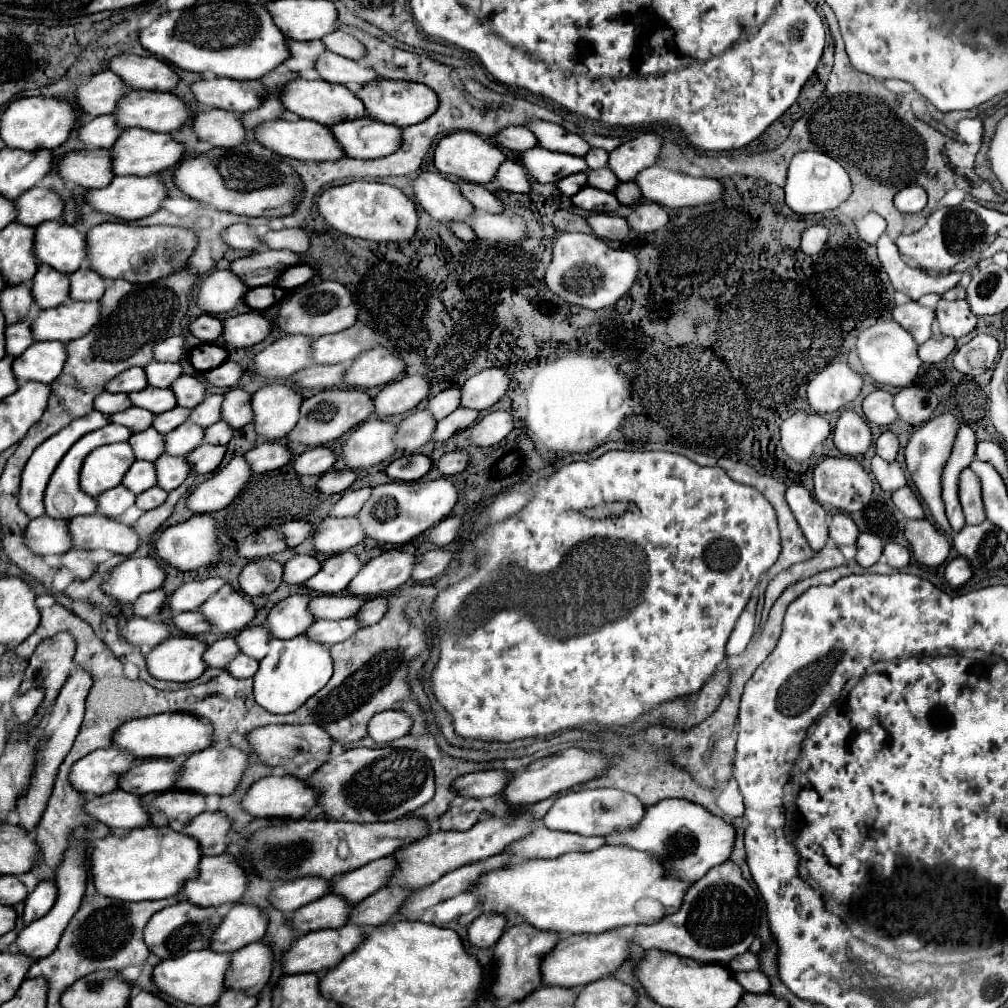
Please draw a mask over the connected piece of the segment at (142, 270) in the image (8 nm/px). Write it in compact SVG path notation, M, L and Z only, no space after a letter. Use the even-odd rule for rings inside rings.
M107 221L95 225L87 233L87 261L93 271L105 279L127 279L129 283L155 283L175 271L187 267L189 257L197 247L197 235L183 227L155 225L137 227L123 221Z

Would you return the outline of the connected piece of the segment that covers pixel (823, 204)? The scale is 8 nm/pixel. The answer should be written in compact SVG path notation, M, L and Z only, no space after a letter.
M815 151L797 153L791 159L789 173L787 173L787 185L785 185L785 203L791 211L799 215L815 215L837 209L849 195L851 195L851 179L847 171L831 157Z

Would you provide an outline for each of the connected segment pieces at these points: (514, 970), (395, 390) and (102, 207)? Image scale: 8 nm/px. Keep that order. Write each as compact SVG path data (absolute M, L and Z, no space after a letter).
M519 923L511 929L507 929L503 933L503 937L497 941L497 945L493 947L495 951L495 959L497 959L497 979L493 983L493 997L497 999L511 999L511 1001L519 1001L523 997L527 997L531 991L535 991L537 987L543 985L541 979L541 959L557 945L559 935L551 933L551 931L539 931L535 927L531 927L529 923Z
M407 375L401 381L393 381L381 389L373 399L375 413L381 417L393 417L415 409L431 393L431 381L421 375Z
M157 175L115 177L111 181L111 185L103 187L103 189L93 189L93 191L87 193L87 203L95 211L115 215L115 217L119 217L123 221L135 221L135 219L141 219L141 217L147 217L147 215L159 211L165 199L167 199L167 187L165 187L165 183Z

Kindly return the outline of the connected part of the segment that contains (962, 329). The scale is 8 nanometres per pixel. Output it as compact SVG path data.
M939 299L937 321L939 321L941 333L955 337L955 339L969 335L977 325L977 317L971 313L969 303L965 299L961 299L961 301Z

